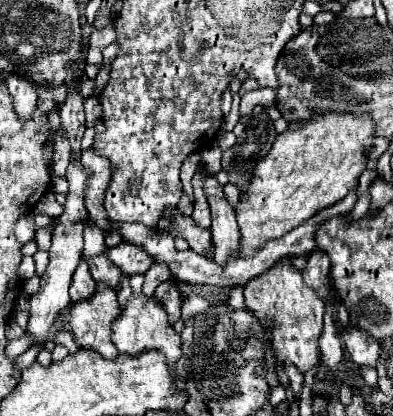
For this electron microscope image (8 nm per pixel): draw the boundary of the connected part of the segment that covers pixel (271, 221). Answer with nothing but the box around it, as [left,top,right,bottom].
[236,114,374,258]

